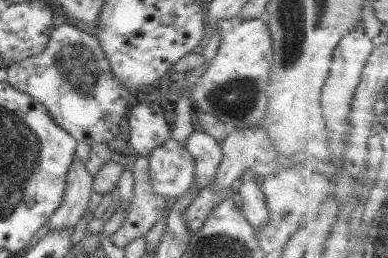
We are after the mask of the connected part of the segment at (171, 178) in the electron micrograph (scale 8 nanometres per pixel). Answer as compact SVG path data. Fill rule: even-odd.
M169 138L148 156L154 192L166 198L183 197L195 182L196 167L190 151Z

